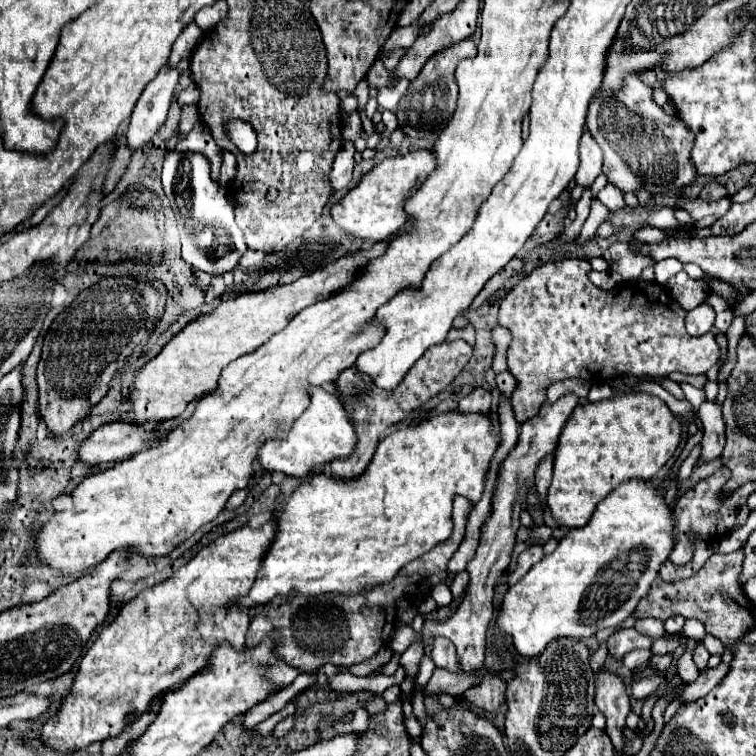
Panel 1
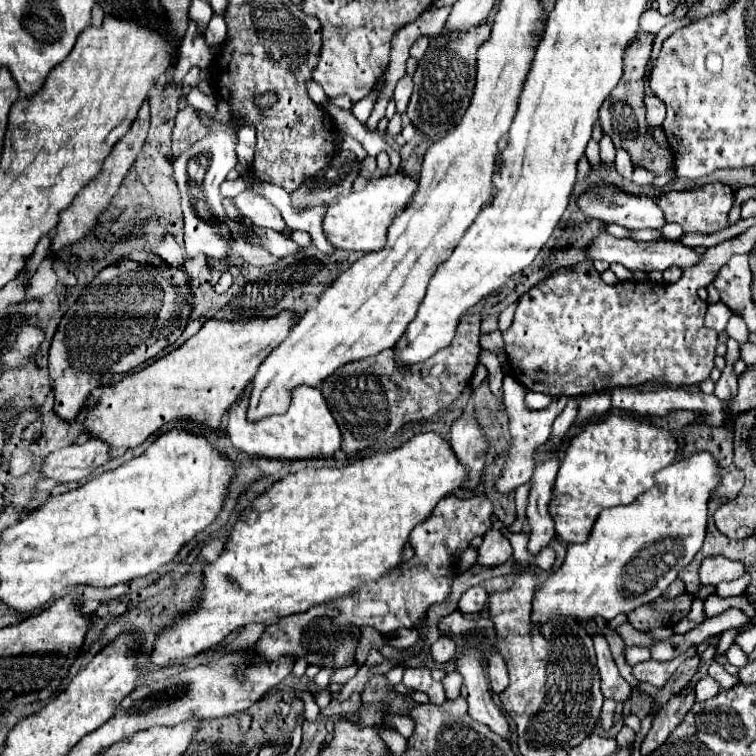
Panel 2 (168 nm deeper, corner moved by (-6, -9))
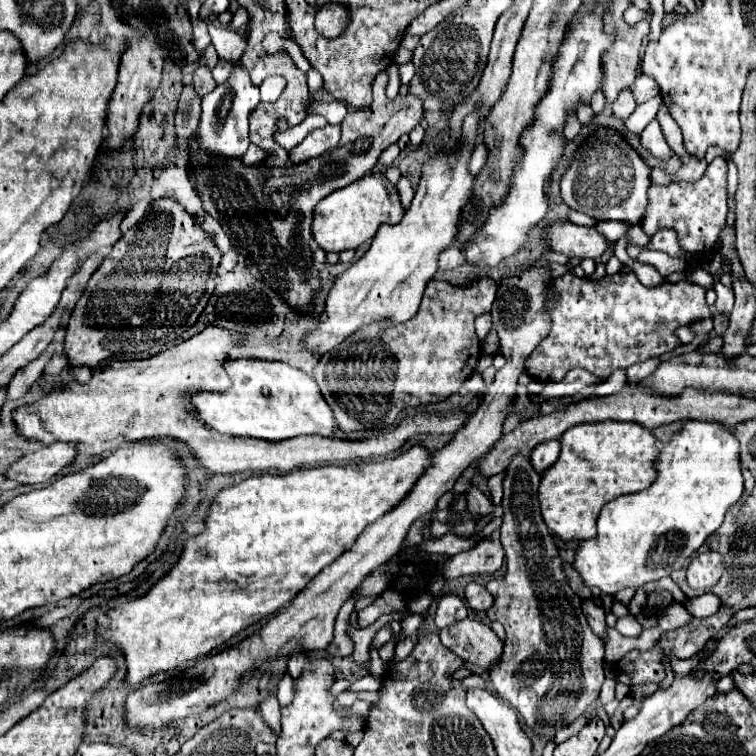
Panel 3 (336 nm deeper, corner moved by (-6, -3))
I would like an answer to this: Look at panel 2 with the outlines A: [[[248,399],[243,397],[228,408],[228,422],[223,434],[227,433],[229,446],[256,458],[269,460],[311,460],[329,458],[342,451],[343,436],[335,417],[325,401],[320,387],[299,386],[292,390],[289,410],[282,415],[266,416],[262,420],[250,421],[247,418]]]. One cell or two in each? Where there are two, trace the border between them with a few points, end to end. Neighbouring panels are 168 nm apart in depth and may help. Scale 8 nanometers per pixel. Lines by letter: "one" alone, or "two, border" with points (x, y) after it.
A: one

